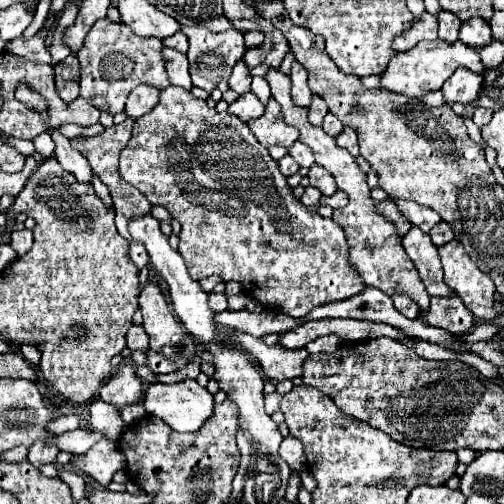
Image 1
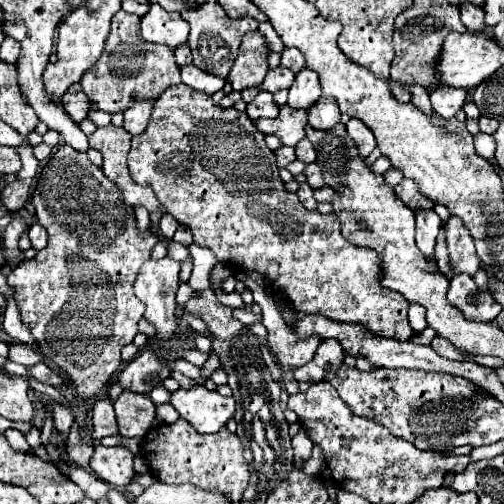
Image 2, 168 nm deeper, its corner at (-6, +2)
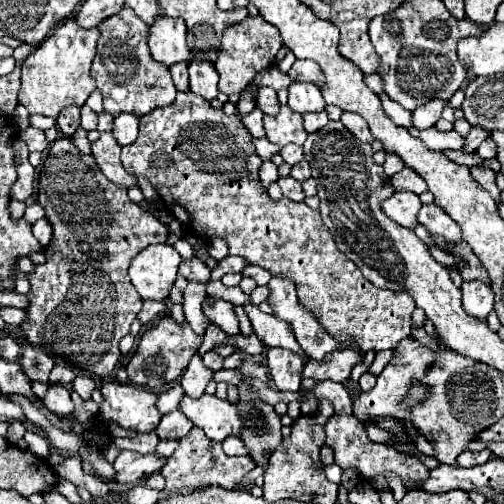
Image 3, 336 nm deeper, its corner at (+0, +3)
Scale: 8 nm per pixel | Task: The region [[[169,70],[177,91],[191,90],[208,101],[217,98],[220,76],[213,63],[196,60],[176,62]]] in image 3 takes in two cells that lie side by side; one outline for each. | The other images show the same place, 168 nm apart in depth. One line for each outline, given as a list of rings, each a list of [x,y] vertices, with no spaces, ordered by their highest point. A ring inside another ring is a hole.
[[[190,61],[188,67],[189,90],[211,101],[217,98],[220,76],[209,61]]]
[[[190,61],[176,62],[169,67],[173,83],[177,87],[177,91],[189,90],[189,78],[188,78],[188,67]]]

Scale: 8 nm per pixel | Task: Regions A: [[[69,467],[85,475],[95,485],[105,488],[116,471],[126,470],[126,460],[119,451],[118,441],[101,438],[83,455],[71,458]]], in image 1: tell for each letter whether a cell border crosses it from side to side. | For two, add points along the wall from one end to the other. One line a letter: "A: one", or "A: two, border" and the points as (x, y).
A: one

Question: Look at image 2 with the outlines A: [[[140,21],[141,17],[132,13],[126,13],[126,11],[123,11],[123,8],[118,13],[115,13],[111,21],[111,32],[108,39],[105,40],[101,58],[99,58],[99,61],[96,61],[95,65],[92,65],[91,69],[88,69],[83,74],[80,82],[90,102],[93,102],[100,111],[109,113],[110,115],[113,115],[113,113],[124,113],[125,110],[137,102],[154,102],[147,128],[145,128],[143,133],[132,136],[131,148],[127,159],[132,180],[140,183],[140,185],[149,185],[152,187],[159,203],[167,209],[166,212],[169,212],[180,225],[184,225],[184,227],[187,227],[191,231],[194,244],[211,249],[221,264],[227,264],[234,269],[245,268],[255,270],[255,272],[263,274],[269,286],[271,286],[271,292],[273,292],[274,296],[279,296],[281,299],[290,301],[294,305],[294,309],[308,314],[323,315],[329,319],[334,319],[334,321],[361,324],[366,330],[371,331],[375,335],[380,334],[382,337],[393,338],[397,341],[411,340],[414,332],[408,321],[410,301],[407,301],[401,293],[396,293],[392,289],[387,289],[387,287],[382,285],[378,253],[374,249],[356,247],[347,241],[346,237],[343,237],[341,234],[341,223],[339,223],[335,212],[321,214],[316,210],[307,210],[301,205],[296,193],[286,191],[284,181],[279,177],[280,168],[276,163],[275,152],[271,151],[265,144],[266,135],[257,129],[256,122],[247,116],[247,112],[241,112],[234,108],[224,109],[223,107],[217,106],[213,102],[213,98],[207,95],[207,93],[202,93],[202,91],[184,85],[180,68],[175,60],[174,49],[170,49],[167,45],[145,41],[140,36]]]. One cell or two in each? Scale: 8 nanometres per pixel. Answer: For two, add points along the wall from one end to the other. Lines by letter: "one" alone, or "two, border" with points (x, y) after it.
A: two, border (182, 82), (168, 87), (154, 102)

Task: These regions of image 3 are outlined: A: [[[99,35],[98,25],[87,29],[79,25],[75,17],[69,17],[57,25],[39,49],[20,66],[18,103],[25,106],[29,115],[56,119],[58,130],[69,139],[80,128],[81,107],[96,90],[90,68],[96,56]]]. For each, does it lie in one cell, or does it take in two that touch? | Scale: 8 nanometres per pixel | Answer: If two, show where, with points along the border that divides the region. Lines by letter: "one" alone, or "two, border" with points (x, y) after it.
A: two, border (80, 107), (76, 104), (69, 104), (60, 110), (57, 118)

